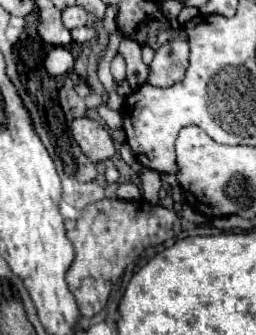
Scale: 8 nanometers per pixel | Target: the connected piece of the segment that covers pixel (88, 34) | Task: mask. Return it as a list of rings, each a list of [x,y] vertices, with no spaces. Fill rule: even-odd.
[[[78,27],[78,29],[72,31],[72,39],[76,43],[88,43],[94,35],[96,35],[96,29],[94,27]]]

